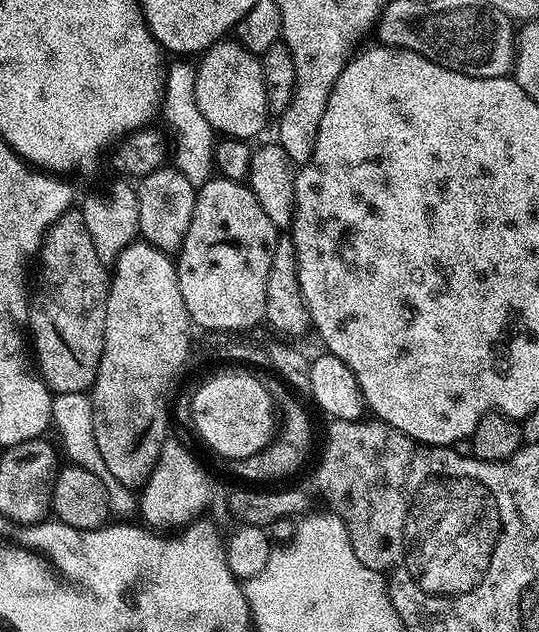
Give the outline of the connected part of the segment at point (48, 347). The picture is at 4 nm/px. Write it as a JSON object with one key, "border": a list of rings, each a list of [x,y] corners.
{"border":[[[79,208],[69,209],[49,227],[44,235],[44,244],[40,246],[39,261],[40,278],[37,279],[36,285],[34,281],[34,288],[30,293],[27,324],[35,364],[53,394],[64,392],[87,394],[96,382],[98,363],[102,359],[110,273],[98,259],[98,251],[94,251],[90,231],[86,231],[86,223],[82,219]]]}

